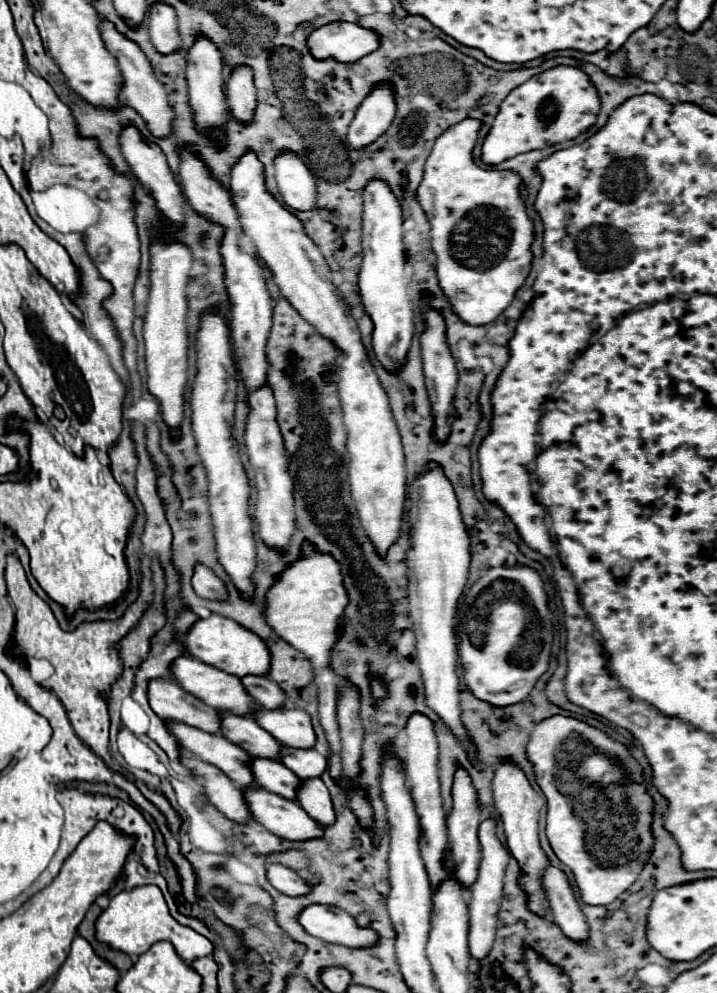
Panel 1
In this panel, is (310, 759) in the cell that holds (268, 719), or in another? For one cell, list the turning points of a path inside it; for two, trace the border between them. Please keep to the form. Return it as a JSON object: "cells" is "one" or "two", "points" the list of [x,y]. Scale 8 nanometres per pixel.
{"cells":"two","points":[[280,746],[291,745],[294,748],[305,749],[315,747]]}

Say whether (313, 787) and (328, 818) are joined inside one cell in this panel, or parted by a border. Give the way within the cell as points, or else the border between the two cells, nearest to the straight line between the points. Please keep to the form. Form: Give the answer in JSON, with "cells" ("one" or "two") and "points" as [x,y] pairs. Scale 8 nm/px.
{"cells":"one","points":[[315,803]]}

